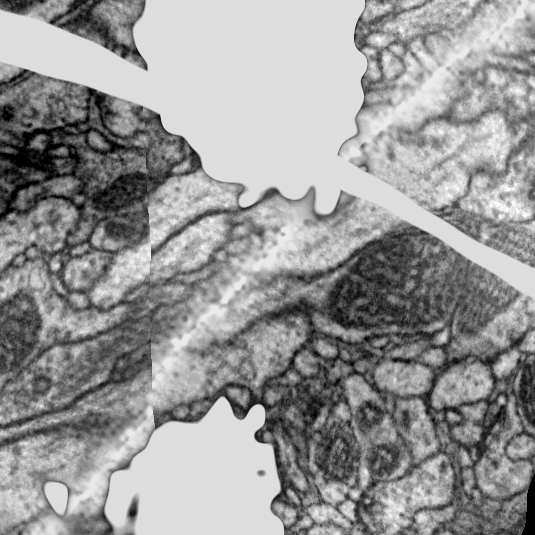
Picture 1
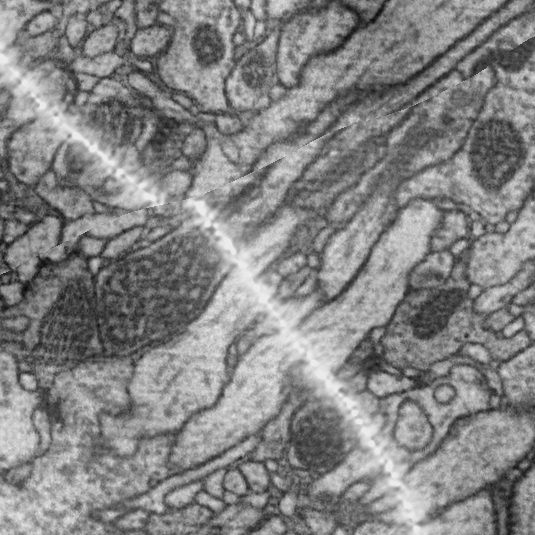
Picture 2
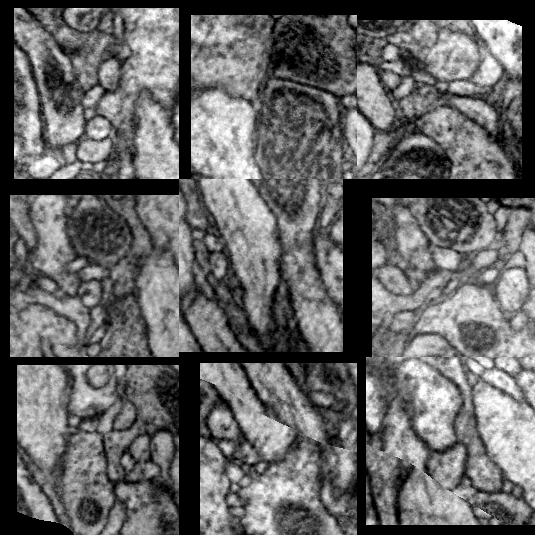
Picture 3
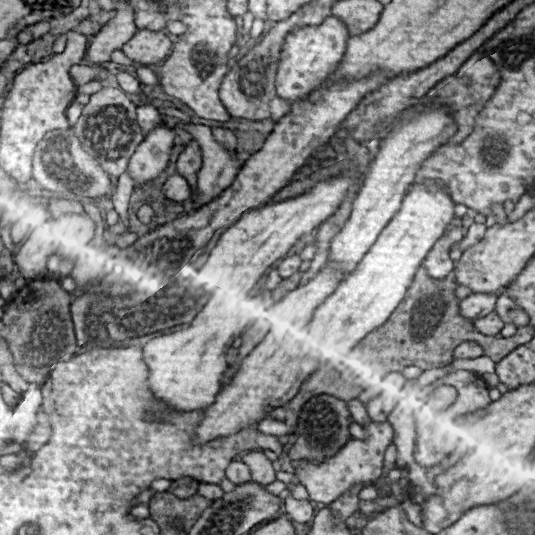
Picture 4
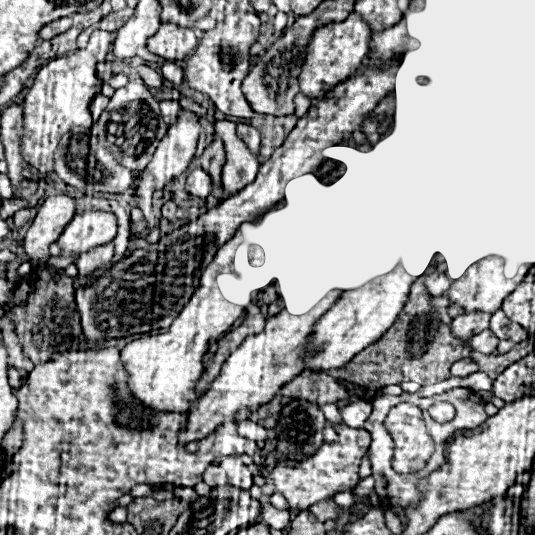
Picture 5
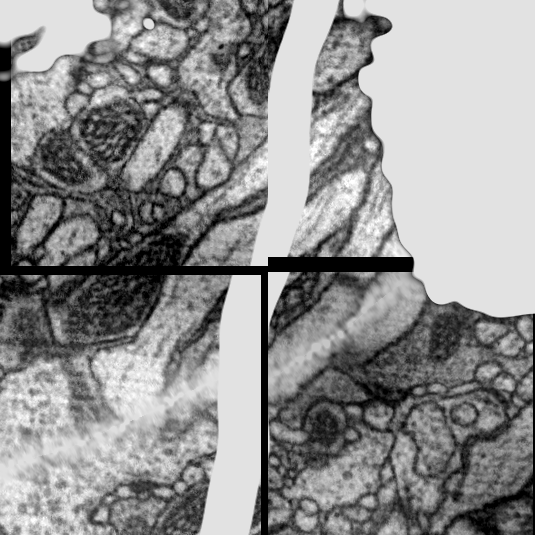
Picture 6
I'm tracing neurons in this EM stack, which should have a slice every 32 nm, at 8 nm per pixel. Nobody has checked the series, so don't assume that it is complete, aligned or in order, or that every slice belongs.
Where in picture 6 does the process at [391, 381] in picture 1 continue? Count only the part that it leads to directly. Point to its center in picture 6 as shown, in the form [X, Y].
[71, 238]

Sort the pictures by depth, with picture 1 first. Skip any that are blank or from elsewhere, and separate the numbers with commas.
1, 2, 3, 4, 5, 6

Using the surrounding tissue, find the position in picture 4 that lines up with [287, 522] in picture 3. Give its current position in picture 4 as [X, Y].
[497, 162]

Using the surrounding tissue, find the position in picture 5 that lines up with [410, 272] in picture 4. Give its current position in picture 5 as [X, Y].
[406, 288]

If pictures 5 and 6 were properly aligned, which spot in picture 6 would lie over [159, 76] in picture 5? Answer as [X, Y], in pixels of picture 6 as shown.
[143, 76]

